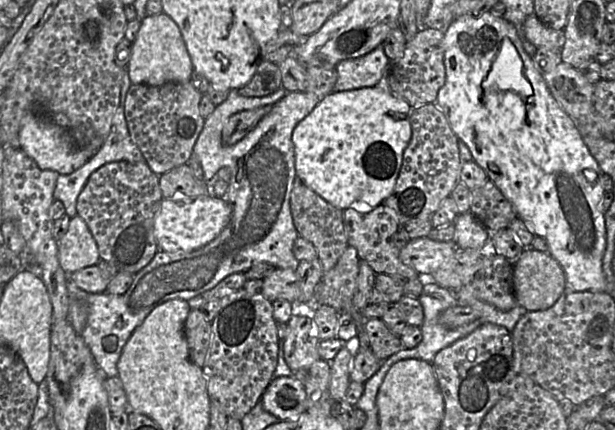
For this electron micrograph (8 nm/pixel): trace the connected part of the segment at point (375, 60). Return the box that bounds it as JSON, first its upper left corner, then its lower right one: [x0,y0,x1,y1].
[332,44,390,92]

